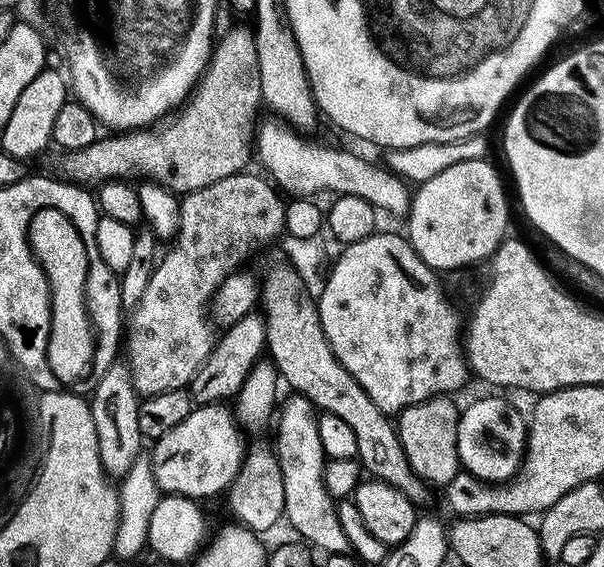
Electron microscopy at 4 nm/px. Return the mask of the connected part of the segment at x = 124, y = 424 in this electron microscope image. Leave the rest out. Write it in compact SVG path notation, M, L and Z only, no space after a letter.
M113 361L104 376L97 380L91 393L90 411L96 425L102 467L108 474L123 474L141 455L140 448L144 445L139 424L140 396L131 382L129 367L123 361Z

